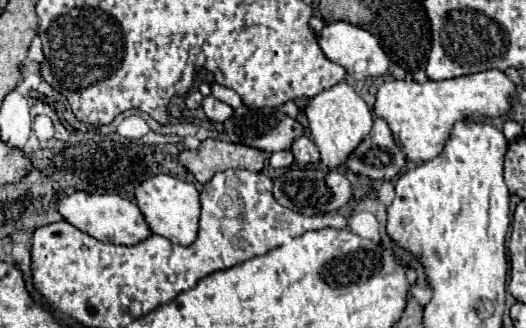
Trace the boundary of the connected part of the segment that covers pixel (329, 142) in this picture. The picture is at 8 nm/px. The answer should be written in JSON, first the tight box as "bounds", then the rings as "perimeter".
{"bounds":[304,82,372,168],"perimeter":[[[346,82],[334,84],[332,88],[328,88],[328,90],[316,94],[314,98],[310,98],[304,112],[308,116],[312,140],[318,146],[322,162],[328,168],[336,168],[336,166],[344,164],[344,158],[348,158],[348,154],[362,142],[362,138],[372,128],[370,108],[360,98],[360,94]]]}

